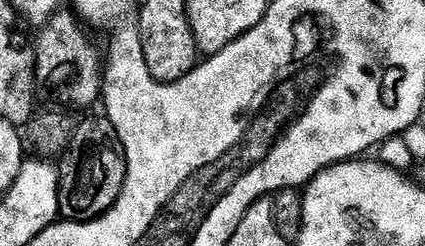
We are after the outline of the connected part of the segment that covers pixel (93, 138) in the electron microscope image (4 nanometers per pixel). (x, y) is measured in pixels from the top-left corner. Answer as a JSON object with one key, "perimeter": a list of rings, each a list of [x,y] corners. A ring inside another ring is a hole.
{"perimeter":[[[106,116],[87,118],[83,123],[80,121],[76,125],[69,149],[81,155],[78,184],[72,195],[59,196],[59,212],[71,224],[93,222],[108,214],[121,196],[127,175],[127,157],[117,136],[117,128],[113,128]]]}

